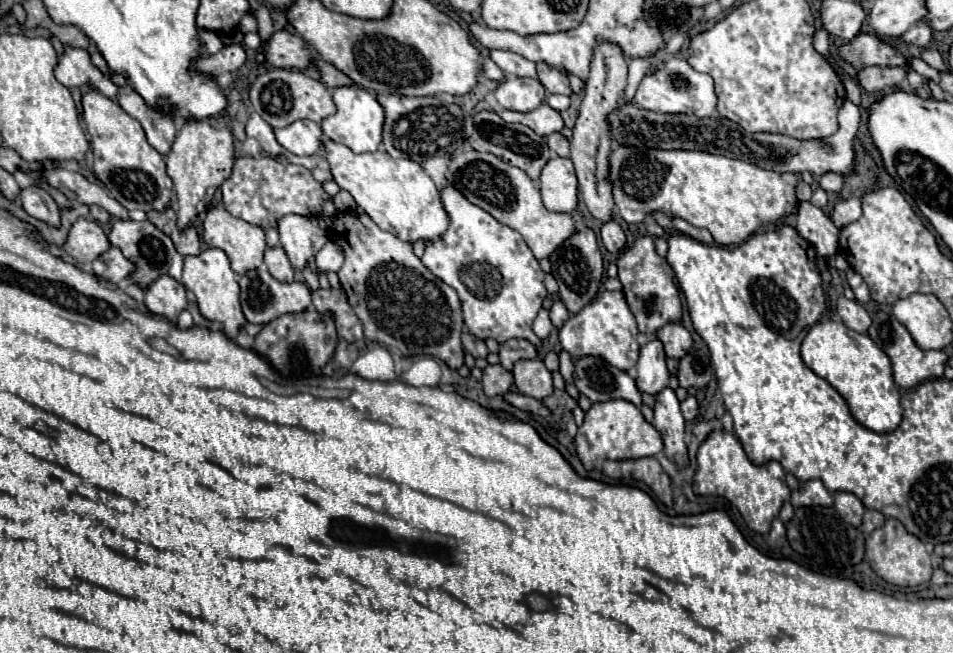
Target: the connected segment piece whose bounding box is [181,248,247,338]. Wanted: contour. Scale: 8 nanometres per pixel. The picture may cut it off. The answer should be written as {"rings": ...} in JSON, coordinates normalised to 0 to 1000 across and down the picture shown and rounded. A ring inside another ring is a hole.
{"rings":[[[217,380],[209,392],[194,395],[192,404],[192,429],[190,435],[205,450],[207,469],[213,487],[221,493],[230,493],[234,499],[234,511],[238,518],[247,518],[251,511],[251,502],[259,496],[253,466],[251,466],[251,435],[249,435],[249,420],[240,407],[240,395],[236,392],[234,383],[228,380]]]}

